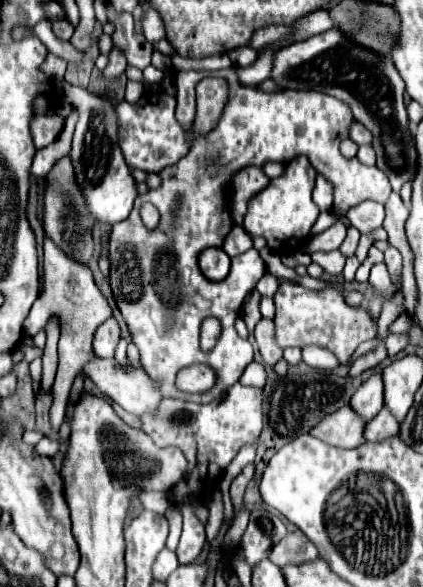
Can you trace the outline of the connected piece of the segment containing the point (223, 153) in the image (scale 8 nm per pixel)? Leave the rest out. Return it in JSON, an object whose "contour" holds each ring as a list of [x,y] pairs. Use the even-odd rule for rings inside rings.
{"contour":[[[233,69],[225,71],[179,71],[177,73],[177,87],[179,87],[179,101],[177,101],[177,121],[185,131],[191,131],[193,121],[195,121],[195,87],[203,77],[221,77],[229,85],[229,95],[227,103],[223,107],[221,119],[215,129],[211,129],[205,137],[197,137],[191,141],[191,151],[179,159],[175,165],[165,167],[159,175],[163,177],[163,185],[159,189],[151,189],[145,195],[139,195],[135,201],[135,207],[131,215],[125,221],[119,221],[113,225],[113,235],[109,243],[109,261],[111,261],[111,289],[115,295],[115,301],[127,321],[127,327],[131,331],[131,339],[139,349],[141,355],[141,365],[143,369],[161,383],[163,397],[173,397],[181,401],[193,401],[193,403],[209,403],[213,399],[219,399],[229,385],[239,381],[241,371],[253,361],[253,345],[247,339],[241,339],[235,331],[235,319],[239,317],[241,305],[249,291],[255,289],[257,281],[265,273],[265,263],[259,257],[257,249],[249,249],[241,253],[239,257],[233,257],[231,261],[231,271],[223,281],[209,281],[201,275],[201,269],[197,265],[197,257],[203,249],[207,247],[221,247],[227,233],[233,227],[233,221],[229,217],[229,183],[231,177],[247,167],[247,165],[257,165],[263,167],[267,161],[279,161],[287,163],[289,159],[297,155],[309,157],[313,169],[323,175],[331,185],[333,185],[333,211],[339,215],[345,215],[351,207],[357,207],[361,201],[377,201],[385,204],[392,188],[389,179],[383,171],[377,167],[365,167],[359,163],[359,159],[345,159],[339,153],[339,143],[343,141],[343,135],[347,137],[347,129],[355,121],[351,107],[327,93],[319,91],[297,91],[297,89],[285,89],[279,93],[263,93],[255,87],[241,87],[237,81],[237,75]],[[141,203],[153,203],[159,213],[161,221],[159,227],[149,231],[145,229],[141,217],[139,217],[139,207]],[[205,317],[217,317],[221,321],[221,337],[211,353],[203,353],[199,349],[199,327]],[[191,363],[205,363],[215,371],[215,385],[207,393],[183,393],[175,387],[175,375],[183,369],[189,367]]]}

